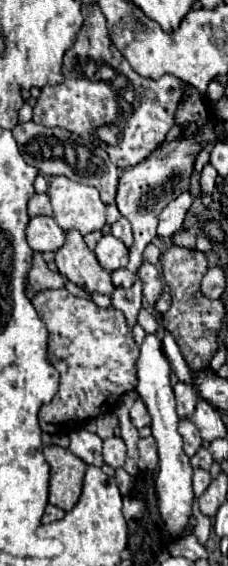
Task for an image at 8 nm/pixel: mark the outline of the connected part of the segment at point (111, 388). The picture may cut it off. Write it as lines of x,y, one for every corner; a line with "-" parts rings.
65,288
37,292
31,300
33,300
33,306
35,306
39,318
47,324
47,330
49,330
49,362
61,374
59,392
55,394
55,398
49,404
45,404
39,410
41,430
49,432
49,434
59,434
71,426
77,426
89,418
99,416
103,412
111,412
117,406
119,398
125,392
135,390
135,386
137,386
135,364
139,358
139,348
133,340
131,328
125,324
123,312
117,308
111,308
111,310
99,308
95,302
77,298
77,296
69,294

